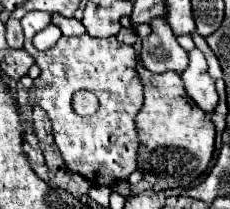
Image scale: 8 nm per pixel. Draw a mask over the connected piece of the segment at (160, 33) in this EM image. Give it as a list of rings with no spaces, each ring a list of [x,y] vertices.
[[[161,16],[151,18],[149,26],[151,26],[151,34],[145,40],[141,40],[141,46],[137,50],[139,64],[155,74],[161,74],[167,70],[183,72],[189,62],[187,52],[195,48],[193,38],[189,34],[183,34],[183,36],[177,36],[175,40],[171,26],[167,26],[167,20]]]

